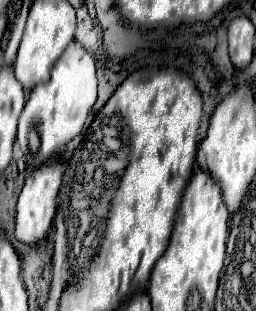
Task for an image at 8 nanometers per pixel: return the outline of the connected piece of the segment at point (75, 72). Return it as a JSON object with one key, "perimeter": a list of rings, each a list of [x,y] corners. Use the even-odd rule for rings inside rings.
{"perimeter":[[[71,42],[59,62],[55,62],[51,70],[51,78],[47,82],[41,82],[31,90],[29,100],[21,112],[19,118],[19,130],[17,130],[17,142],[21,146],[21,152],[29,166],[37,168],[43,162],[47,162],[55,152],[59,152],[67,142],[71,142],[83,128],[87,114],[91,112],[93,104],[97,100],[97,76],[95,76],[95,60],[93,56],[79,44]],[[29,126],[35,126],[41,146],[37,154],[31,154],[27,148],[27,132]]]}

